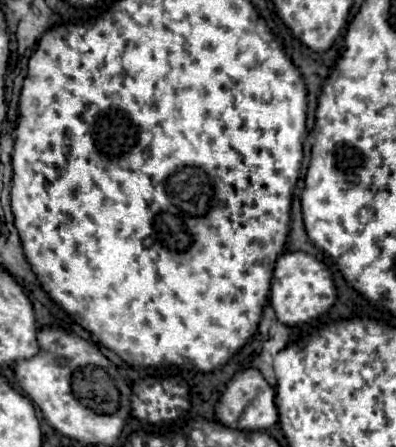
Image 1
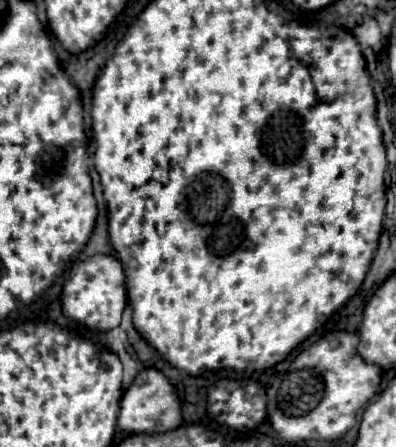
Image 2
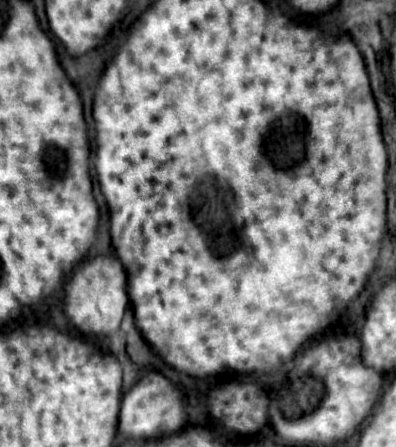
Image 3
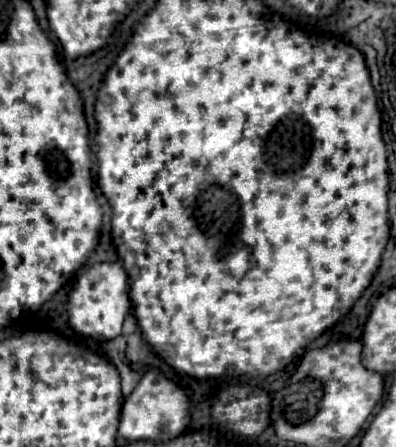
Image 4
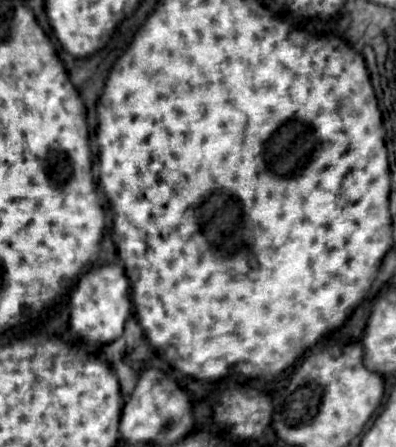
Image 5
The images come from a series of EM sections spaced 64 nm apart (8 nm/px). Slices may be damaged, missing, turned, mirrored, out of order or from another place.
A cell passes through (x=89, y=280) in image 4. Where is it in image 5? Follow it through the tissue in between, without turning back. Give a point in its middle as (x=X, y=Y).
(x=99, y=310)

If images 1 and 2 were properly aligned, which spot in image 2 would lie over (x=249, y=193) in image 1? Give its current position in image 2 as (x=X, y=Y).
(x=146, y=193)

